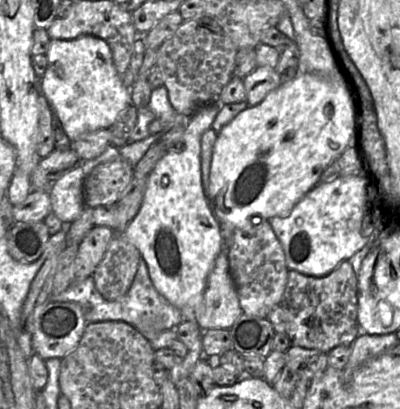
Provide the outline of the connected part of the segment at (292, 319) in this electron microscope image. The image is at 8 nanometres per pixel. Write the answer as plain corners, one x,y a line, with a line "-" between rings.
349,261
325,276
315,277
289,269
280,305
287,315
287,334
292,345
324,353
339,345
352,345
360,335
358,324
358,272

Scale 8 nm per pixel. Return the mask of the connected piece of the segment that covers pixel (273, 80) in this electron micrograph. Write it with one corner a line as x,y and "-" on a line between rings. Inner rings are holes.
257,66
244,79
246,102
249,106
259,104
271,91
280,86
280,76
269,66

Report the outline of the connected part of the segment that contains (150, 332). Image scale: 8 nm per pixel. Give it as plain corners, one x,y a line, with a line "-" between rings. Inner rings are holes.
143,258
139,261
135,278
128,292
114,301
107,300
102,296
96,288
94,277
92,276
53,295
48,301
73,302
79,304
85,311
88,322
108,320
127,322
151,341
163,330
177,327
182,321
180,308
170,303
154,287
149,275
147,263

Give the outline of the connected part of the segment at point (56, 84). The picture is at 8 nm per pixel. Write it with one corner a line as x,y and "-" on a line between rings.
81,35
74,39
51,38
48,66
37,89
48,100
70,141
99,129
108,129
125,107
131,104
130,89
114,65
112,50
102,38

